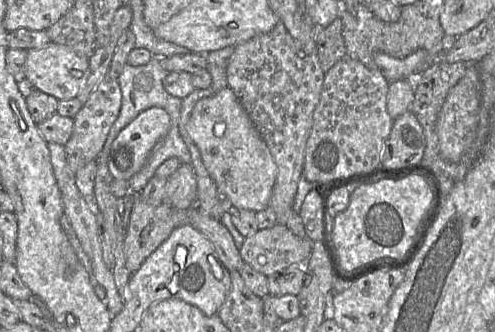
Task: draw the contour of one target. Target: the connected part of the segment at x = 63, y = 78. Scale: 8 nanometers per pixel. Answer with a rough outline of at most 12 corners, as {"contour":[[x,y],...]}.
{"contour":[[51,42],[27,51],[25,76],[58,101],[77,98],[89,58]]}

